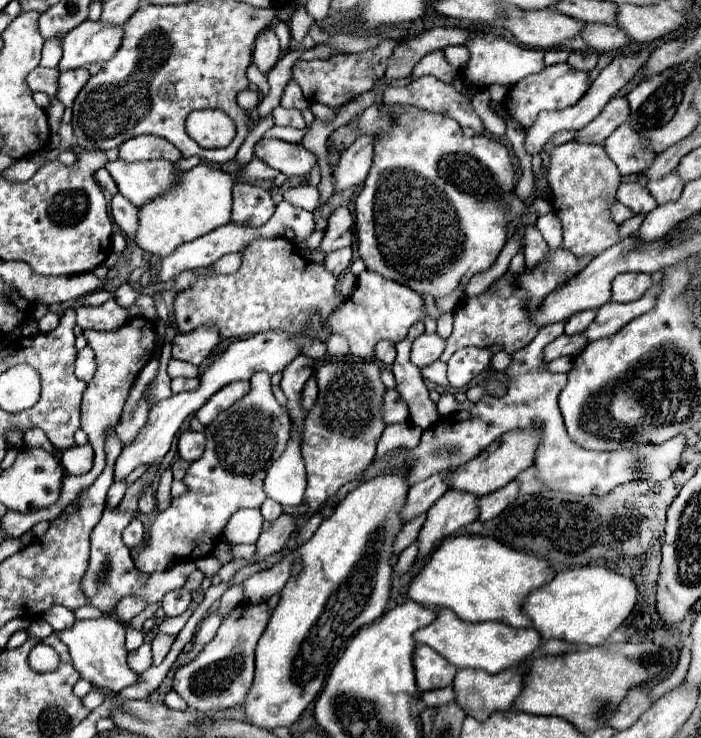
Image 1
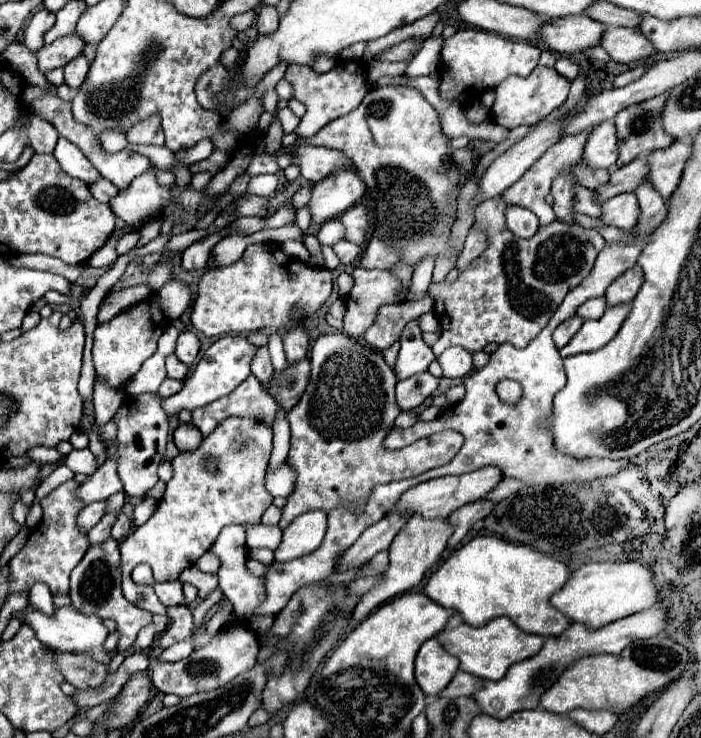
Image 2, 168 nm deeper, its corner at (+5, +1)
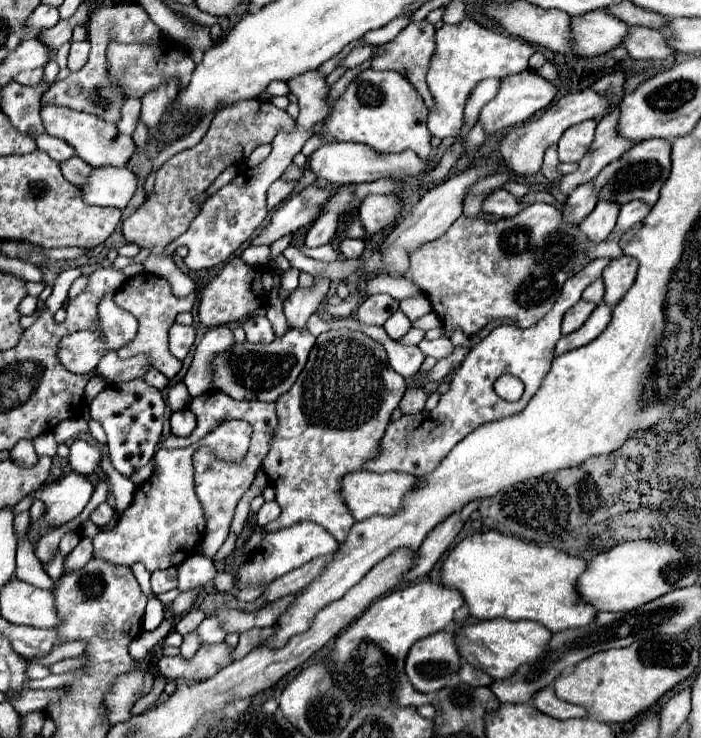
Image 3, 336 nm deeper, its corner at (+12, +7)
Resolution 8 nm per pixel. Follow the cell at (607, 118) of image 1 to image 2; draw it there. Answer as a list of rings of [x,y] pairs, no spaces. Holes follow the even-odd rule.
[[[585,130],[583,134],[569,134],[569,136],[563,136],[557,144],[553,144],[525,174],[523,178],[519,178],[515,182],[515,186],[509,186],[505,192],[503,192],[503,200],[509,202],[509,204],[517,204],[517,206],[523,206],[523,208],[529,208],[531,212],[537,214],[539,218],[539,226],[547,226],[555,220],[555,212],[551,206],[545,204],[545,196],[549,194],[549,188],[551,188],[551,182],[553,178],[559,174],[559,172],[567,172],[573,164],[579,162],[579,158],[583,156],[583,146],[587,142],[587,134],[591,134],[591,130]]]

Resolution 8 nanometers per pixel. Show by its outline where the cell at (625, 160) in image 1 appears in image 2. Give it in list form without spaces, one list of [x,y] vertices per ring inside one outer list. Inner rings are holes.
[[[601,122],[589,136],[585,144],[583,158],[591,168],[613,168],[617,162],[619,150],[615,142],[615,124],[613,122]]]

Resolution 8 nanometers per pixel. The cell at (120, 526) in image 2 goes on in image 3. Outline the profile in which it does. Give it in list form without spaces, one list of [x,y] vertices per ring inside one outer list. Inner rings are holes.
[[[104,502],[104,504],[100,504],[90,516],[88,516],[96,526],[106,526],[108,522],[112,522],[112,518],[114,518],[114,508],[108,504],[108,502]]]

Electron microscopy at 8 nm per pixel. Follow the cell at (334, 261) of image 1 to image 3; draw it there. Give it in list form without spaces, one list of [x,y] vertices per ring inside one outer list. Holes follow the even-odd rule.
[[[344,238],[340,242],[340,252],[344,258],[360,258],[364,252],[364,240],[358,238]]]

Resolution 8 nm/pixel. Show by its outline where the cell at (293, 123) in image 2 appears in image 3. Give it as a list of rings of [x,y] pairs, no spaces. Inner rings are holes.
[[[258,99],[240,101],[230,108],[220,110],[214,116],[210,130],[206,132],[200,144],[172,156],[156,172],[154,194],[122,226],[128,242],[134,242],[142,248],[150,248],[150,256],[146,258],[146,270],[162,278],[168,278],[176,294],[192,292],[194,282],[190,284],[188,276],[186,276],[186,284],[182,284],[182,278],[178,282],[172,282],[172,258],[162,256],[166,246],[172,240],[176,240],[180,234],[184,234],[190,222],[200,212],[200,208],[192,204],[192,198],[196,194],[202,194],[228,166],[246,160],[256,146],[270,144],[276,132],[292,132],[292,128],[296,128],[296,122],[284,110],[276,108],[269,101]]]

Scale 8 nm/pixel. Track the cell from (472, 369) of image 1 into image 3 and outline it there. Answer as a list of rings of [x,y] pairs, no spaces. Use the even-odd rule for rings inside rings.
[[[424,338],[424,340],[418,344],[418,348],[420,348],[426,356],[434,356],[434,358],[444,358],[444,356],[448,356],[448,354],[454,350],[450,338],[438,338],[438,340],[426,340],[426,338]]]

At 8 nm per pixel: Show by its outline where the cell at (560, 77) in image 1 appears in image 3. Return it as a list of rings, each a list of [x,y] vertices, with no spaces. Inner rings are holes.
[[[524,70],[520,74],[514,74],[514,76],[508,76],[502,80],[502,86],[496,94],[496,98],[492,98],[480,112],[478,116],[478,122],[482,124],[484,132],[492,134],[492,132],[498,132],[502,128],[508,128],[508,126],[516,126],[516,124],[522,124],[526,122],[530,116],[534,116],[538,110],[544,110],[550,106],[550,102],[554,100],[556,96],[556,88],[552,82],[540,78],[538,74],[534,74],[532,70]]]

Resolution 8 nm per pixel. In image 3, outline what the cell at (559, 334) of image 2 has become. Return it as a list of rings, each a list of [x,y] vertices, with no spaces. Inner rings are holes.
[[[580,300],[576,306],[572,306],[562,320],[562,334],[570,334],[570,332],[578,330],[590,318],[590,314],[594,312],[596,306],[598,304],[592,304],[588,300]]]

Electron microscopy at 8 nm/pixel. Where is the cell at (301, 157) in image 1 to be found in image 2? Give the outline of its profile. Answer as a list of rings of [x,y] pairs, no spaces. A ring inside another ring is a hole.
[[[301,144],[301,146],[295,146],[289,154],[293,158],[293,166],[299,166],[301,176],[305,176],[305,180],[309,182],[319,182],[339,166],[353,168],[349,158],[345,158],[339,150]]]

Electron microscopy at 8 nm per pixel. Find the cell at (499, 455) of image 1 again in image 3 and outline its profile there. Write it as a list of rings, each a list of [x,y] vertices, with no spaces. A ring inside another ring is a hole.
[[[352,472],[346,474],[340,480],[340,492],[342,498],[348,506],[348,510],[352,512],[354,520],[366,520],[374,514],[384,514],[384,516],[392,516],[402,508],[402,498],[404,494],[416,486],[416,476],[410,474],[396,474],[396,472],[388,472],[388,474],[374,474],[374,472]]]

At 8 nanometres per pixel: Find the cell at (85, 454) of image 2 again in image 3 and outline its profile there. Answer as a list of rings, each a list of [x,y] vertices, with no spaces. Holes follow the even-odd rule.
[[[74,440],[74,444],[70,446],[70,466],[74,472],[80,472],[82,476],[90,476],[98,470],[100,466],[100,450],[84,440]]]

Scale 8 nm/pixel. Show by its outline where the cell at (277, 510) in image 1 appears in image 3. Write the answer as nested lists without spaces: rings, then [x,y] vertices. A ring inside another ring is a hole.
[[[266,502],[266,504],[260,508],[260,512],[256,514],[258,526],[264,528],[268,522],[276,520],[278,516],[280,516],[280,506],[278,506],[278,502]]]

